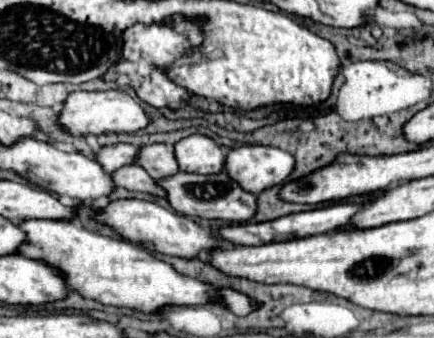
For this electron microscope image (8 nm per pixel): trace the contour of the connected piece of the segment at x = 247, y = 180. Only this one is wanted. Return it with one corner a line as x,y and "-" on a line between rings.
241,145
227,153
227,173
249,193
281,185
295,169
295,157
279,147

